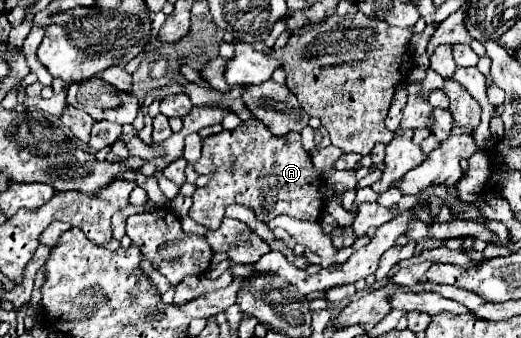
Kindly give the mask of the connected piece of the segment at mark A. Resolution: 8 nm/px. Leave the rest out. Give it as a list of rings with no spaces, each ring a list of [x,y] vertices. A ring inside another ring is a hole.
[[[250,118],[234,130],[222,130],[202,138],[202,156],[194,164],[194,170],[198,174],[214,172],[214,176],[204,188],[194,192],[194,204],[188,216],[210,230],[216,230],[228,204],[244,204],[252,208],[256,218],[262,222],[278,214],[316,222],[320,210],[324,208],[318,194],[322,182],[312,170],[310,156],[302,148],[300,137],[298,132],[274,136],[258,118]]]

